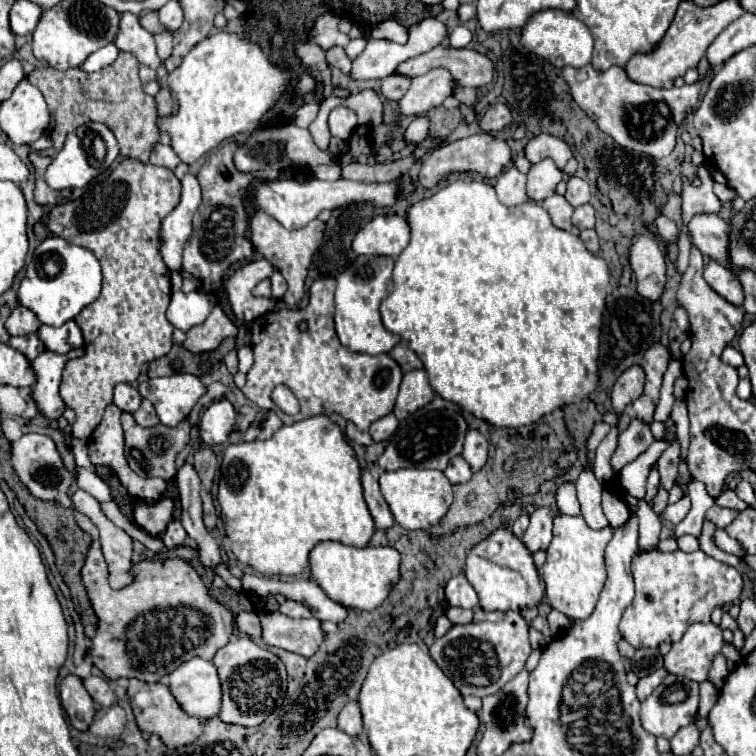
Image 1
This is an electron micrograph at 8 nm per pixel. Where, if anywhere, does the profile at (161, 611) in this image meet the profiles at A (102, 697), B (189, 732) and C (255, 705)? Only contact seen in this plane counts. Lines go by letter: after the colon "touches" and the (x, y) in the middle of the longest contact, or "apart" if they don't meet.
A: touches (105, 677)
B: touches (144, 681)
C: touches (221, 647)

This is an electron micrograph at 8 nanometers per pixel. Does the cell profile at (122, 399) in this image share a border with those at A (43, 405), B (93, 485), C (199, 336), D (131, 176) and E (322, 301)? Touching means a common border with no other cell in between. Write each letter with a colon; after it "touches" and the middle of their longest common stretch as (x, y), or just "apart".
A: apart
B: apart
C: apart
D: touches (113, 389)
E: apart

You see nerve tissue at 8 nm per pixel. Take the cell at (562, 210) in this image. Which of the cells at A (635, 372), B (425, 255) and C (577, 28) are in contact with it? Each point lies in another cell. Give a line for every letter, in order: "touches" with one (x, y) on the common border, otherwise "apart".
A: apart
B: touches (551, 219)
C: apart

